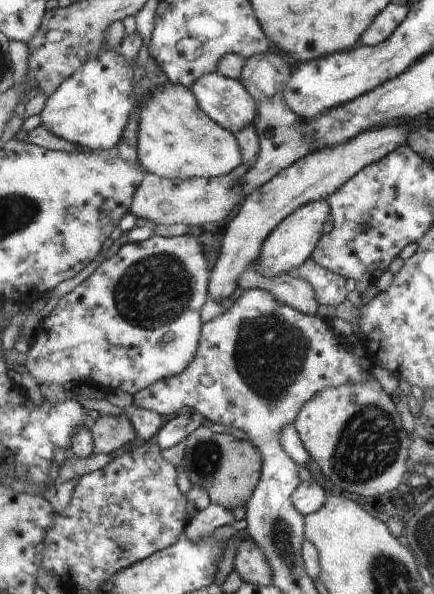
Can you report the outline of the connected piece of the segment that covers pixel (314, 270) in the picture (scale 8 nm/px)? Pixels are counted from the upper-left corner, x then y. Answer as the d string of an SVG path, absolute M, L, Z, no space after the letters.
M311 257L304 265L294 271L296 277L306 279L316 293L316 301L322 305L340 305L347 295L345 283L347 278L332 273L329 269L322 269Z

